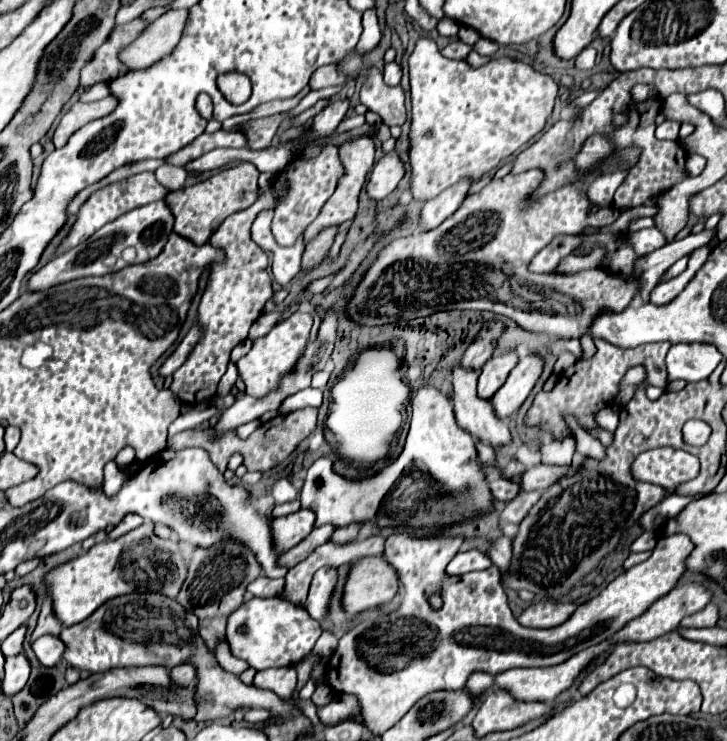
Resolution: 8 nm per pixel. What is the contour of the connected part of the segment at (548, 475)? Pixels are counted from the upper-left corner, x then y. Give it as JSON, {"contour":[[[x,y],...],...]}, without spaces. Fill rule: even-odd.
{"contour":[[[534,466],[534,468],[528,468],[524,474],[522,474],[522,482],[520,482],[520,488],[524,492],[532,492],[532,490],[544,490],[548,488],[552,482],[556,482],[556,478],[560,478],[560,474],[572,474],[572,470],[576,470],[576,466]]]}

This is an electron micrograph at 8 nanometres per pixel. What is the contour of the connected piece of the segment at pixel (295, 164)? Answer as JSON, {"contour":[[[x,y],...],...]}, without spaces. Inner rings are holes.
{"contour":[[[328,144],[320,152],[320,156],[316,156],[316,158],[310,158],[310,160],[304,158],[304,156],[294,158],[286,166],[286,170],[282,174],[278,174],[276,186],[278,188],[282,188],[282,184],[288,186],[288,196],[274,210],[274,218],[272,218],[272,234],[274,234],[274,238],[276,238],[276,242],[280,246],[292,246],[296,242],[296,238],[318,216],[324,202],[334,194],[342,174],[344,174],[344,166],[342,166],[342,162],[338,158],[338,148],[334,144]]]}

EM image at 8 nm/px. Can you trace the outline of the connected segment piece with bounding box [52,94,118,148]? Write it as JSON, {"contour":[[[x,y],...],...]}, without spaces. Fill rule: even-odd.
{"contour":[[[106,96],[106,98],[102,98],[102,100],[98,100],[98,102],[88,102],[88,104],[74,104],[66,114],[64,114],[64,118],[60,120],[60,124],[58,124],[58,128],[56,128],[56,132],[54,132],[54,146],[56,148],[62,148],[66,142],[68,142],[68,138],[78,130],[78,128],[82,128],[84,124],[88,124],[88,122],[92,122],[92,120],[98,120],[98,118],[104,118],[104,116],[108,116],[108,114],[112,114],[114,110],[116,110],[116,106],[118,106],[118,100],[116,100],[116,96]]]}

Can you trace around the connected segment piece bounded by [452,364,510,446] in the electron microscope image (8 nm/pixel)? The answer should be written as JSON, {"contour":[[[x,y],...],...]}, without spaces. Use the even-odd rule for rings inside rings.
{"contour":[[[454,364],[454,414],[458,424],[468,430],[474,438],[490,444],[502,446],[510,442],[510,430],[502,418],[496,416],[492,402],[482,400],[476,394],[478,370]]]}

